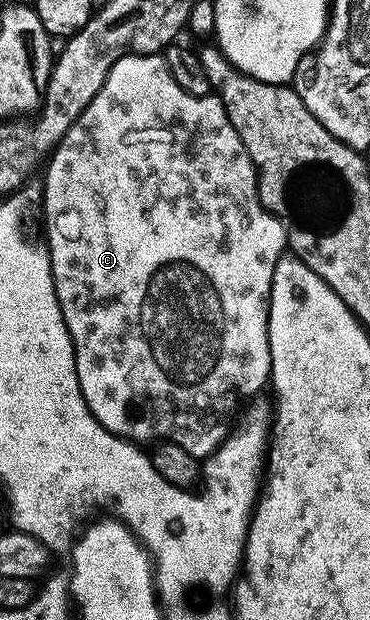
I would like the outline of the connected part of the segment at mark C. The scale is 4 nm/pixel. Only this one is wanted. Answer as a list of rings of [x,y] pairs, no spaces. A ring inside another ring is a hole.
[[[162,54],[126,55],[109,69],[105,85],[101,85],[97,97],[89,101],[81,117],[77,117],[58,147],[52,150],[46,167],[47,180],[43,183],[43,219],[47,222],[45,246],[51,257],[51,276],[63,320],[73,341],[77,381],[93,417],[114,435],[139,445],[166,441],[181,445],[181,449],[196,457],[210,455],[228,438],[226,423],[234,417],[239,402],[246,395],[255,395],[263,386],[268,386],[271,354],[267,322],[271,282],[273,269],[277,269],[277,261],[287,247],[287,234],[281,221],[261,205],[255,166],[241,137],[237,137],[237,129],[233,129],[233,121],[229,121],[225,113],[225,105],[218,97],[185,93],[185,89],[173,81],[173,73],[169,73],[169,65]]]

